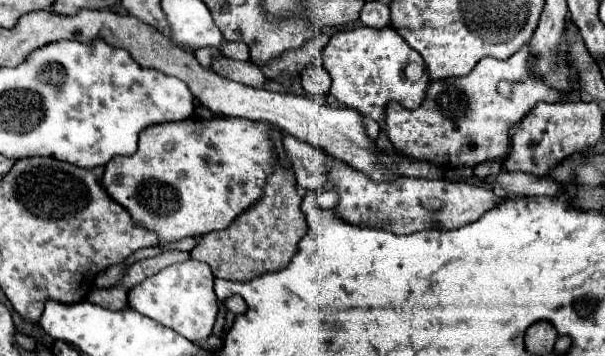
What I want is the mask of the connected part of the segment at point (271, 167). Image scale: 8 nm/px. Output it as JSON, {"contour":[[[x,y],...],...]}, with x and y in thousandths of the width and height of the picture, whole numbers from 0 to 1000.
{"contour":[[[306,334],[293,346],[263,346],[230,374],[230,419],[213,441],[187,441],[174,463],[170,520],[177,542],[236,638],[263,660],[263,683],[276,688],[302,666],[326,666],[359,643],[372,643],[392,604],[421,576],[441,514],[441,497],[455,480],[458,424],[448,390],[448,351],[441,340],[408,334]]]}

